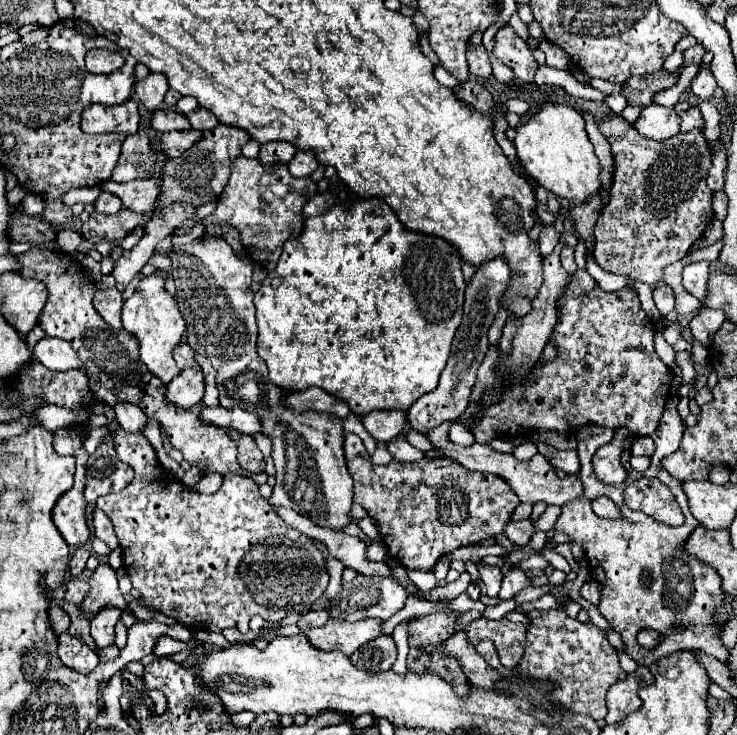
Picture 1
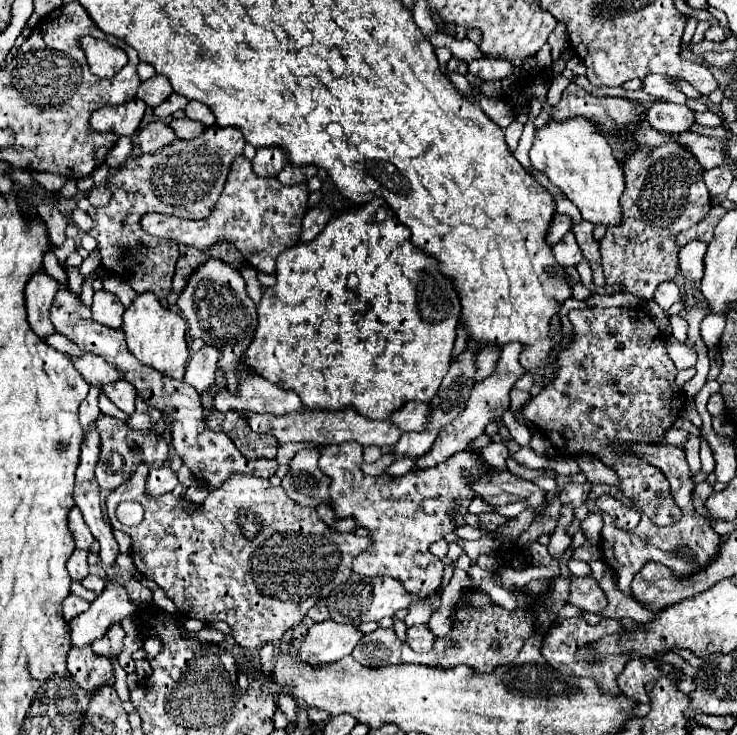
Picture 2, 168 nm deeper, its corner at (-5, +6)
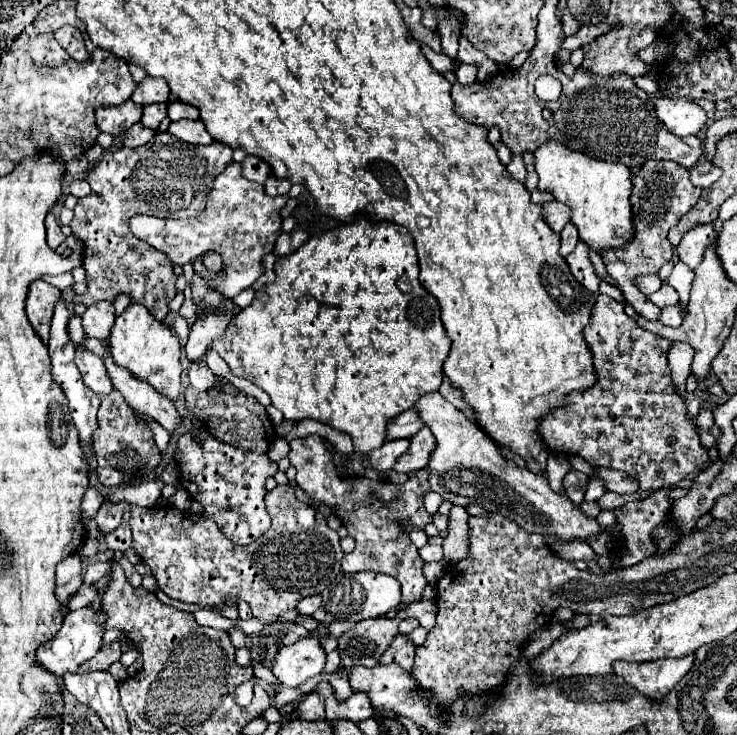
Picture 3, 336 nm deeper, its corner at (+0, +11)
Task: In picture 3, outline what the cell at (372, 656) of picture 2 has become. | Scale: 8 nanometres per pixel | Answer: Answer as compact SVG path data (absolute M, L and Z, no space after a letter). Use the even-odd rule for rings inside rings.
M371 618L359 622L353 630L341 634L339 654L343 666L377 666L383 652L391 646L397 634L399 620Z

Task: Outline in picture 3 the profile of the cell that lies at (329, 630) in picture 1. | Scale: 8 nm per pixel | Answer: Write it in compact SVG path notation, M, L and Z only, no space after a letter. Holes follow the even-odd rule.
M319 624L309 636L297 640L291 646L281 646L273 664L273 674L285 686L299 686L311 676L321 674L327 658L327 652L321 644L321 638L325 636L329 636L327 626Z

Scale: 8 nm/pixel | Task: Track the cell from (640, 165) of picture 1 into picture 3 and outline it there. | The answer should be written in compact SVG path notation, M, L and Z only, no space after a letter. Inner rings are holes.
M647 160L639 168L637 176L633 178L631 206L633 206L635 234L625 246L605 248L601 252L607 274L611 276L615 286L623 292L625 300L647 320L657 320L661 310L651 300L647 300L645 294L639 292L635 280L637 280L637 276L659 272L659 268L673 258L673 246L667 240L667 232L681 220L683 214L687 214L697 204L697 200L701 196L701 188L693 186L689 176L691 176L689 168L683 168L677 162Z

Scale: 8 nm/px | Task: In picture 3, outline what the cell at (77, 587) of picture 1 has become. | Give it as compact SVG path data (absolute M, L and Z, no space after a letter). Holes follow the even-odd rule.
M95 562L95 564L89 564L87 570L85 570L85 584L95 584L99 578L103 578L105 574L109 572L109 564L107 562Z

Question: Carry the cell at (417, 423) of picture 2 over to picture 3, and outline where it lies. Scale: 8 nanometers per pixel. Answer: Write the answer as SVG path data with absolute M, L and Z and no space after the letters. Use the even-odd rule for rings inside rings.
M439 392L423 394L415 402L415 410L437 440L437 448L427 466L431 474L431 490L441 494L451 504L479 504L489 512L501 512L527 532L555 534L561 540L583 540L601 532L597 522L587 518L567 496L555 494L543 476L533 474L527 468L519 468L511 460L507 462L493 440L489 440L485 432L469 422L467 416L451 406Z

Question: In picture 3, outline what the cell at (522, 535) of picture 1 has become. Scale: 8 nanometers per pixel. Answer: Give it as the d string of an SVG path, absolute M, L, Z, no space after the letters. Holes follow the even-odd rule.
M453 506L449 516L449 536L443 540L445 564L453 564L469 556L469 518L471 514L465 506Z

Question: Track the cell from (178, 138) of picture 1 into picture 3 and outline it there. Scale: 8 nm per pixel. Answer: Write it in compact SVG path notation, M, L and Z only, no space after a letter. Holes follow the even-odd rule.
M137 122L137 124L133 124L133 126L125 132L123 146L127 146L127 148L137 148L137 146L147 144L153 136L155 136L155 130L151 130L151 128L143 126L141 122Z

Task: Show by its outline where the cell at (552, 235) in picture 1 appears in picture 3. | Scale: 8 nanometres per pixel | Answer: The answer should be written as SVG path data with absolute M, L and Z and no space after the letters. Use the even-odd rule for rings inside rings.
M553 200L553 202L543 204L543 216L545 216L547 224L553 228L553 232L561 234L561 230L565 228L565 224L571 218L571 212L569 212L569 208L565 204Z

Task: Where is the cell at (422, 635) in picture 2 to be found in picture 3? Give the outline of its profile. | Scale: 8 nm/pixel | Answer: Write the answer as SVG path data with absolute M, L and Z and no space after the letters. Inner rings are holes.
M397 634L393 644L385 650L385 656L381 656L381 664L401 664L405 670L413 668L413 658L415 658L415 650L417 646L405 636L405 634Z

